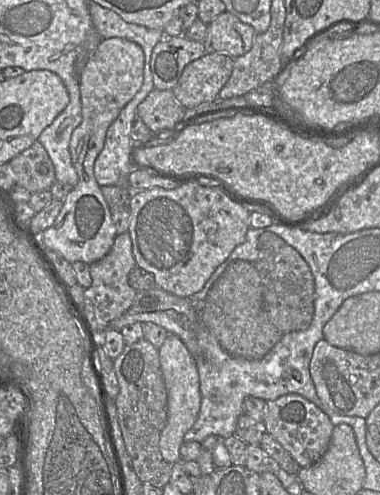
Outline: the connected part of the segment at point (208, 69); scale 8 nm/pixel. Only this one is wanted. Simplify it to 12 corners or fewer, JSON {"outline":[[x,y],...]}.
{"outline":[[207,48],[172,92],[186,109],[215,100],[234,58]]}

